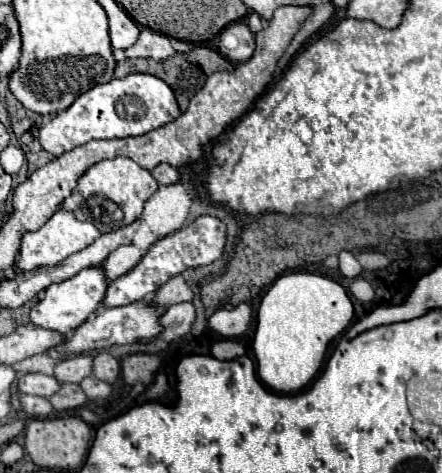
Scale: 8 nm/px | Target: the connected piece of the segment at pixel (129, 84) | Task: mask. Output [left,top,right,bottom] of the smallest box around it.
[39,74,179,156]

